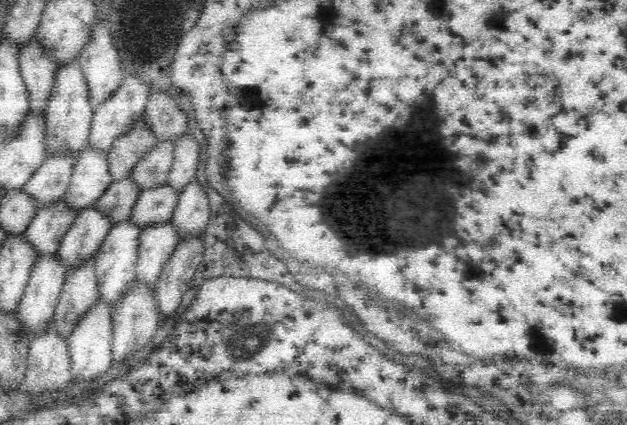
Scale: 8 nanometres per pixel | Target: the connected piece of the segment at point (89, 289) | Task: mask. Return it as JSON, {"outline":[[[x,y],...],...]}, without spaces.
{"outline":[[[89,263],[78,271],[71,271],[62,286],[53,325],[57,329],[57,335],[67,342],[77,323],[99,299],[93,266],[94,263]]]}

